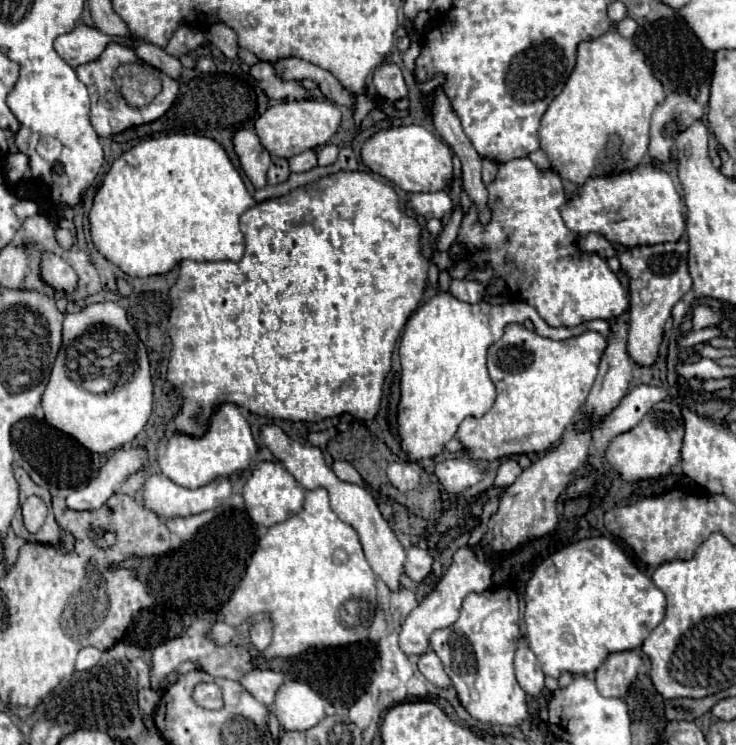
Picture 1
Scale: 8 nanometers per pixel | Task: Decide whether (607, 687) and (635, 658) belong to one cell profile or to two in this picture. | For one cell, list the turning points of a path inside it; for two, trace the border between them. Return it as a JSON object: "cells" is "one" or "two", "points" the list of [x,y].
{"cells":"one","points":[[612,670],[622,657]]}

